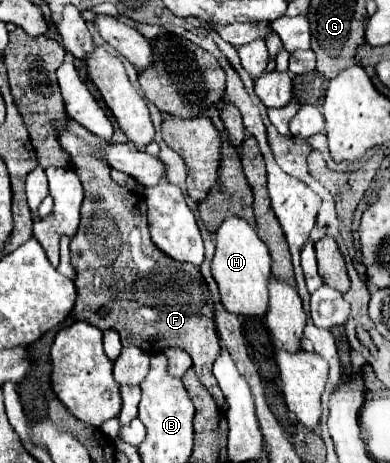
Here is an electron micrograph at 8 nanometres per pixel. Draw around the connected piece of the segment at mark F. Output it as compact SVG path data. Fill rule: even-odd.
M70 117L56 121L56 129L60 147L72 157L84 185L80 227L70 241L70 261L76 271L74 285L78 289L74 319L86 321L100 331L116 329L124 347L134 345L148 355L164 353L170 347L184 349L194 361L200 383L218 405L224 405L224 395L212 375L212 365L222 347L216 331L214 301L202 273L190 263L180 263L164 255L152 243L144 199L120 187L110 177L108 163L92 157L94 147L100 143L94 133ZM100 307L108 307L106 317L96 315Z

